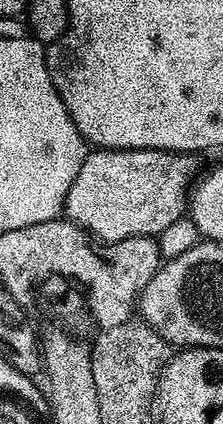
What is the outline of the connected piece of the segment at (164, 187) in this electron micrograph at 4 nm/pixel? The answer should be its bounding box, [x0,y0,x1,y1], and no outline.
[66,149,200,243]

